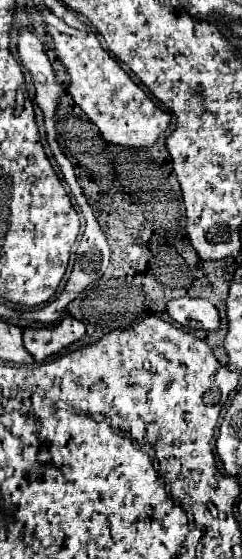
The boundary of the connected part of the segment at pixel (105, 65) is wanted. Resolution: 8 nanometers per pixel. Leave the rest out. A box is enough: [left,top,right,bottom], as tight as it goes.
[47,27,171,147]

